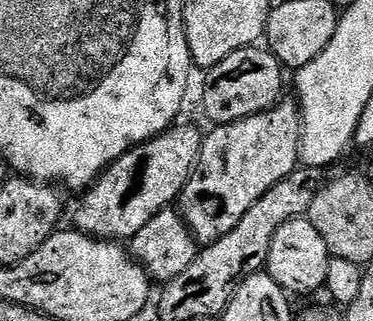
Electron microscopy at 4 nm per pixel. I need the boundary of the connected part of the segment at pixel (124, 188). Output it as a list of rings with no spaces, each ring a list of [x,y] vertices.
[[[181,123],[171,126],[169,131],[155,135],[144,144],[130,148],[115,163],[110,164],[85,192],[86,200],[75,213],[73,226],[94,239],[129,241],[136,233],[140,233],[140,229],[144,229],[144,225],[148,225],[148,221],[152,221],[152,217],[156,217],[156,213],[167,210],[181,196],[182,188],[190,180],[190,174],[198,163],[204,138],[203,132],[198,132],[192,124]]]

